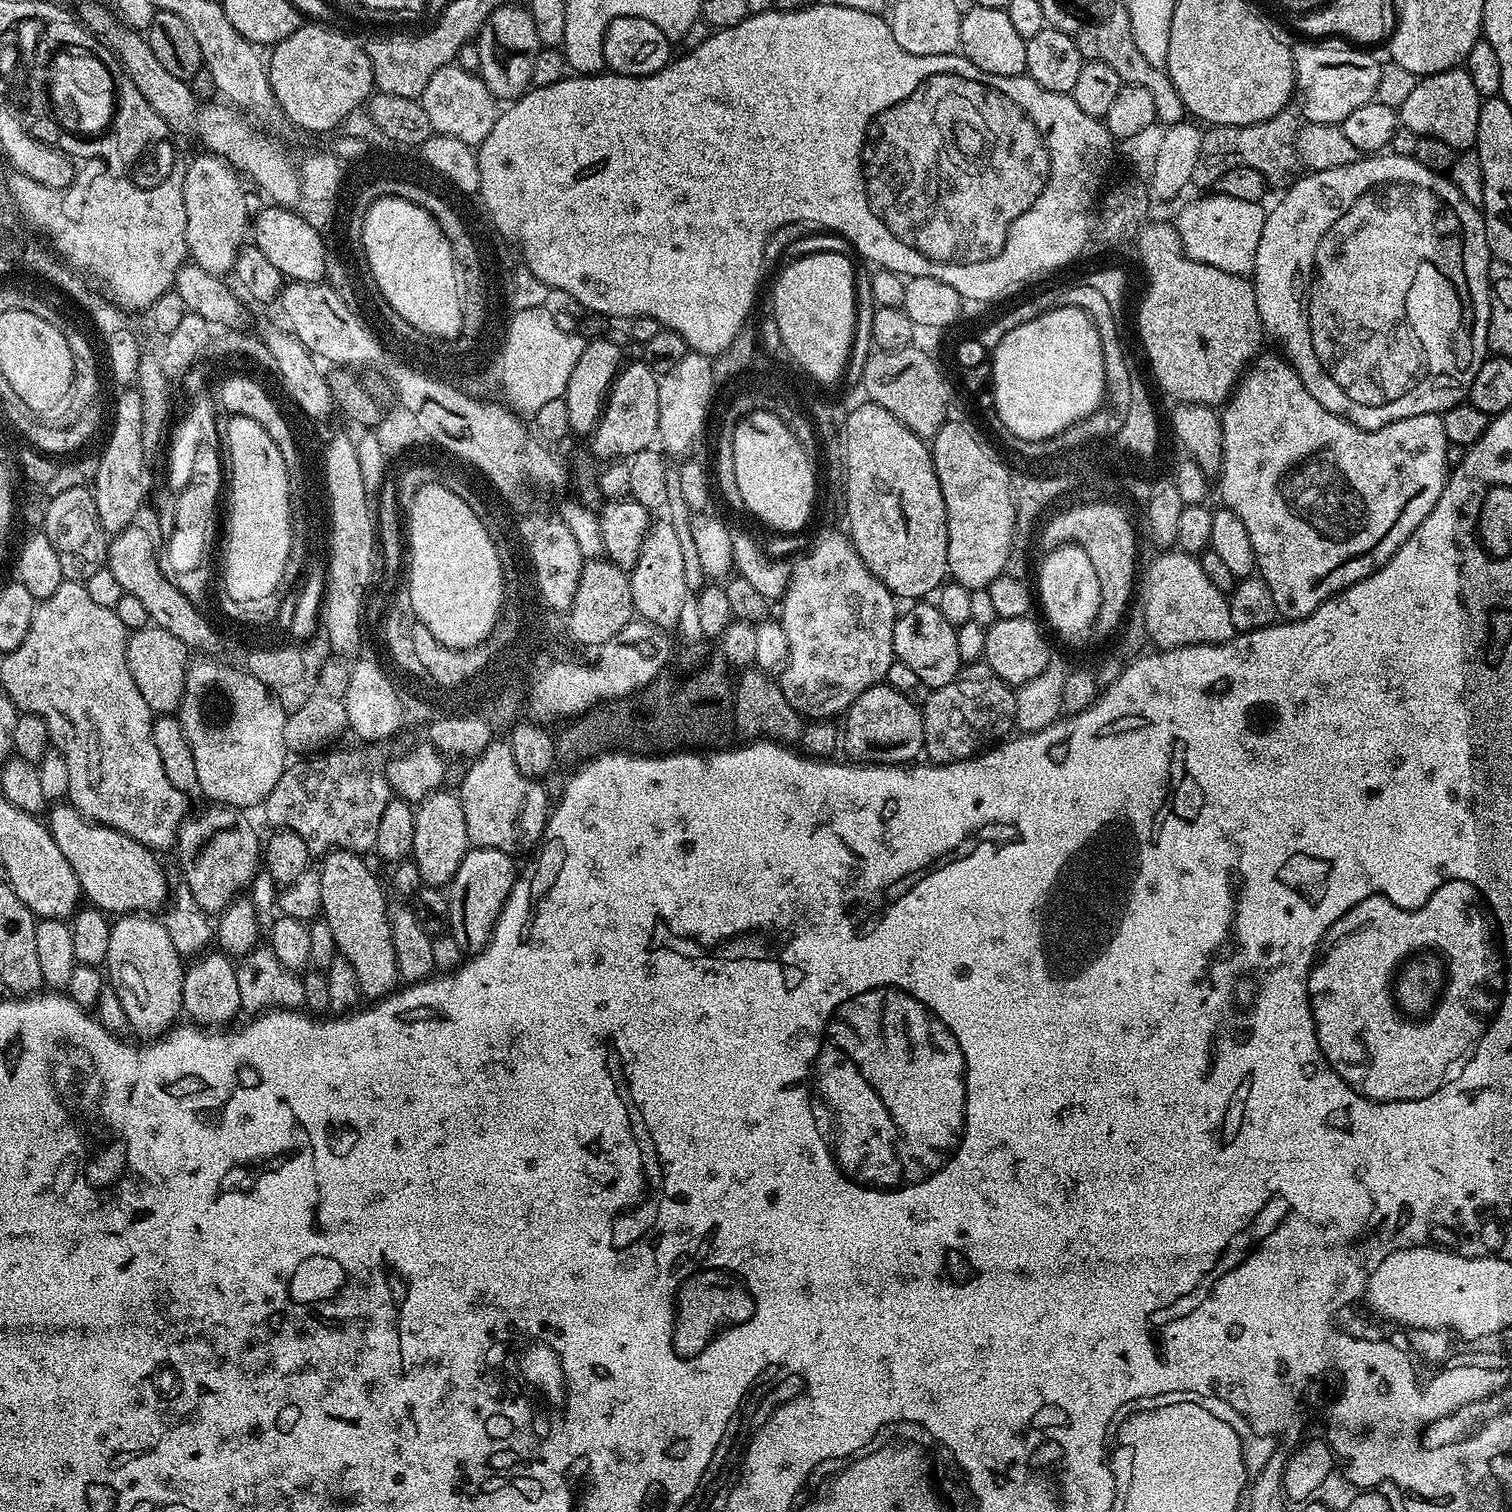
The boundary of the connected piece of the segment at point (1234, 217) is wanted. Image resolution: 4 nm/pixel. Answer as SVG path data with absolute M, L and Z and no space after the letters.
M1204 194L1201 200L1188 204L1174 220L1176 233L1180 236L1180 247L1191 260L1197 260L1210 266L1218 266L1218 270L1226 270L1230 274L1243 276L1251 273L1256 261L1258 238L1262 238L1262 226L1266 215L1265 209L1254 202L1238 202L1238 198L1230 198L1219 194Z

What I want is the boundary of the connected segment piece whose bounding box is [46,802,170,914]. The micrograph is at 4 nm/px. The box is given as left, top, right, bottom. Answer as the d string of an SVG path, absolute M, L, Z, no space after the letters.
M67 802L51 810L46 816L48 831L66 854L89 905L105 914L156 914L160 904L169 903L168 876L153 849L105 824L93 824Z

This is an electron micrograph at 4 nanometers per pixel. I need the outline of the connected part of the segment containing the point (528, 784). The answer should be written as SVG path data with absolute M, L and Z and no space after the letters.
M493 739L486 750L471 761L458 787L462 814L466 818L469 845L493 848L509 854L531 853L539 845L548 824L550 803L539 779L524 776L514 766L512 745Z

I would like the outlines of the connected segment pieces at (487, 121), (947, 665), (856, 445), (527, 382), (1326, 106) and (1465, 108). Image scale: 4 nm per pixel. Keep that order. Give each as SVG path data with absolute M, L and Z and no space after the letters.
M455 62L438 70L438 74L426 82L426 90L419 102L422 110L426 110L426 118L430 118L430 126L435 135L458 138L458 142L466 142L471 146L480 145L486 134L494 130L498 115L498 101L480 81L479 75L462 70Z
M916 602L913 608L908 608L899 613L894 626L895 659L901 660L928 689L941 688L946 682L954 682L954 678L962 667L958 654L958 638L956 637L957 625L946 622L942 618L939 607L932 602Z
M871 402L863 403L847 413L844 426L844 453L848 465L847 531L870 574L881 580L893 596L931 597L948 576L948 523L946 502L938 486L938 474L934 470L929 445L902 426L902 422L898 422L890 410Z
M547 307L534 309L518 309L511 313L512 321L508 324L508 333L502 336L502 347L498 355L500 373L496 380L500 383L503 403L521 418L532 418L538 410L542 410L545 402L554 402L563 397L566 382L570 382L570 373L582 355L586 340L576 332L567 332L550 313Z
M1300 42L1304 44L1295 45L1292 48L1292 61L1296 67L1296 91L1295 95L1300 96L1300 108L1298 112L1307 123L1322 122L1323 124L1343 125L1344 119L1358 106L1366 106L1373 103L1376 87L1378 86L1378 74L1380 73L1381 61L1376 61L1371 56L1371 51L1361 50L1356 46L1340 46L1335 48L1332 42Z
M1463 67L1451 68L1417 79L1414 91L1398 110L1398 120L1420 137L1438 138L1438 142L1446 142L1446 146L1457 150L1472 150L1476 147L1481 99L1478 90L1474 90L1474 82L1470 82L1468 71Z

